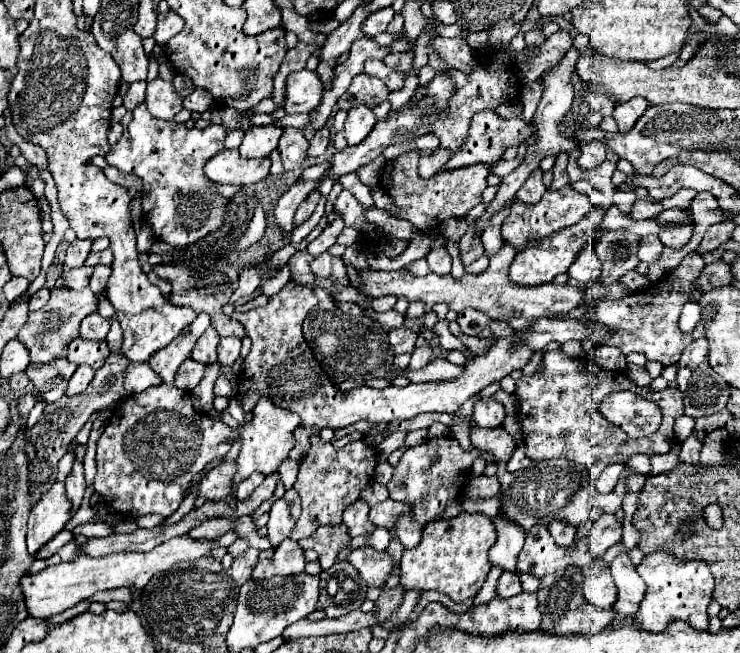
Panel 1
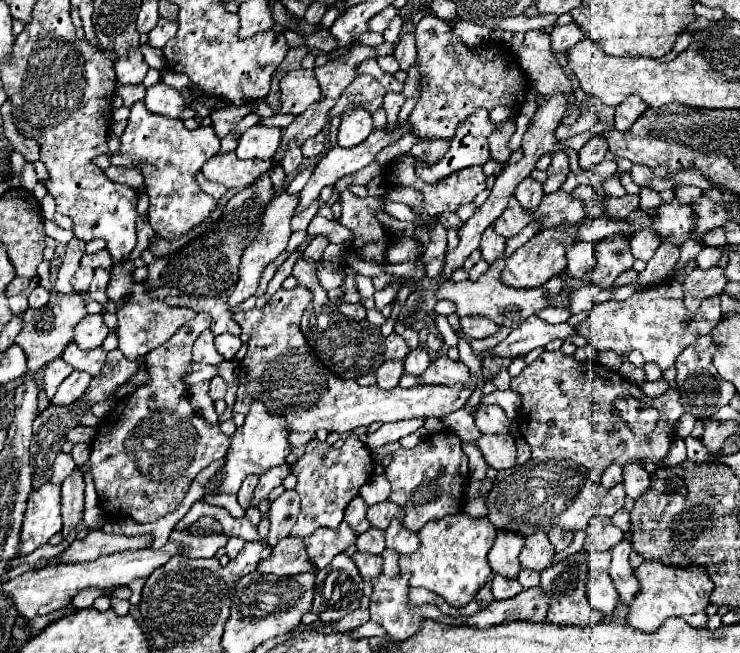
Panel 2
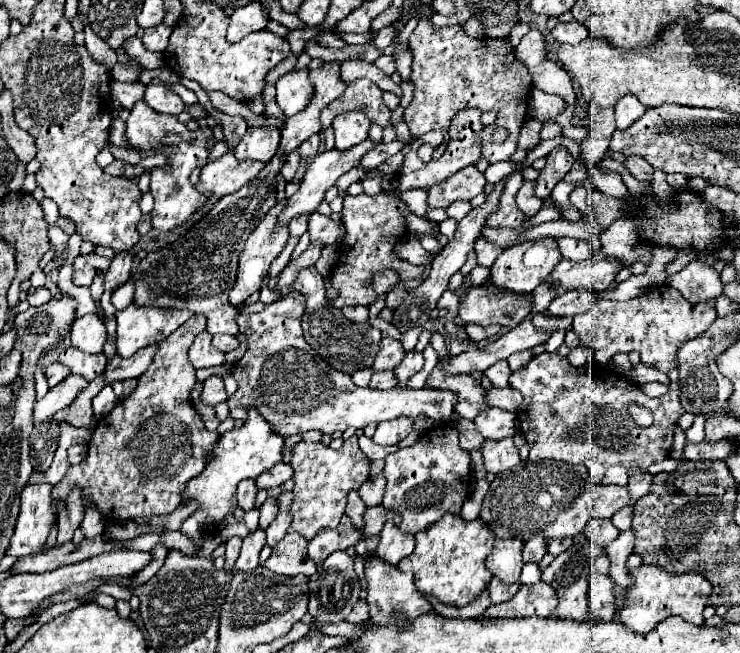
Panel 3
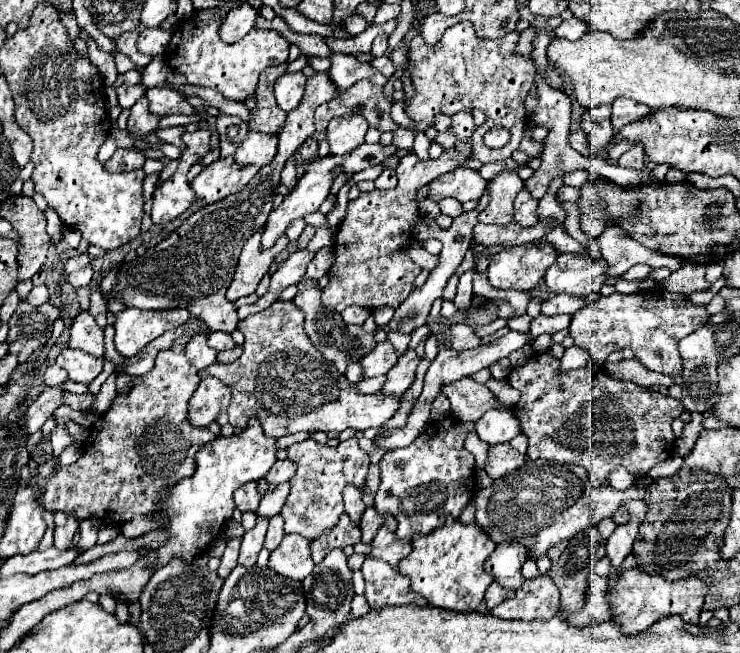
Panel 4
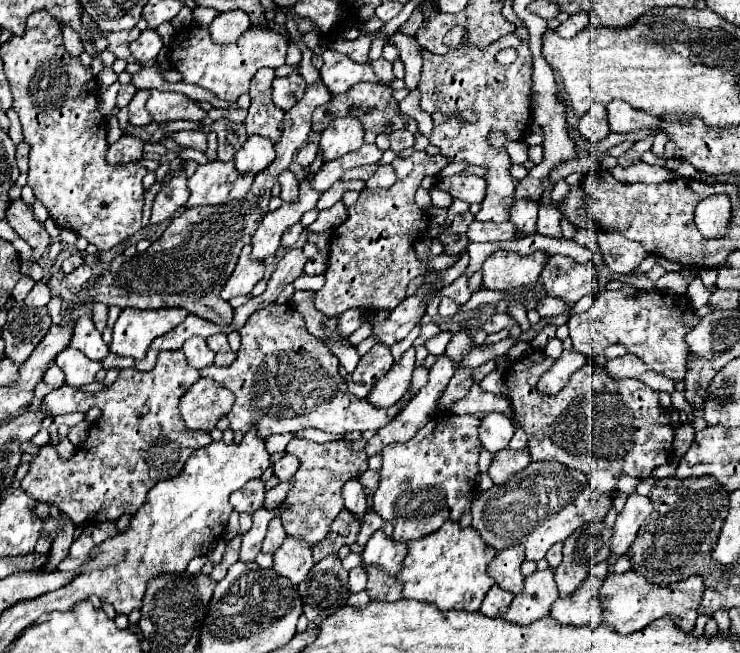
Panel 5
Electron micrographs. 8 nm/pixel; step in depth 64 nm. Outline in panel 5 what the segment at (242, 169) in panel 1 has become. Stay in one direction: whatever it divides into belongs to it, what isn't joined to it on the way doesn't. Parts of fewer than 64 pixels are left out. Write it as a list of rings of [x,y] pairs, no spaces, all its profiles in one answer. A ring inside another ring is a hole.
[[[208,162],[196,168],[196,172],[188,178],[188,188],[190,188],[190,198],[186,202],[186,208],[190,204],[198,204],[198,206],[218,206],[218,204],[226,204],[232,200],[244,200],[244,196],[250,192],[254,174],[238,174],[234,168],[234,162]]]

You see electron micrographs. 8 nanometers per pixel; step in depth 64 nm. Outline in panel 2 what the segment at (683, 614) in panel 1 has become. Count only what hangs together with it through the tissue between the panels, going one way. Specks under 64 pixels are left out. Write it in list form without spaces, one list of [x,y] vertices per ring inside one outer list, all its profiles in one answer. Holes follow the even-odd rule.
[[[644,562],[634,570],[634,574],[638,576],[640,592],[628,606],[628,614],[626,614],[628,626],[642,630],[642,632],[656,632],[664,624],[666,618],[678,616],[678,618],[684,618],[694,628],[706,628],[708,616],[704,610],[710,604],[708,598],[714,590],[714,584],[708,578],[704,568],[700,566],[672,568],[660,562]]]

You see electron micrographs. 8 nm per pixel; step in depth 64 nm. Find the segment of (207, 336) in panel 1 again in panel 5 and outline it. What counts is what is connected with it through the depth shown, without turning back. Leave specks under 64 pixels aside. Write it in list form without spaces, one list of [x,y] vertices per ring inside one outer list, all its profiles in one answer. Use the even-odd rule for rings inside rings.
[[[200,336],[186,340],[184,346],[182,346],[182,352],[186,354],[188,364],[196,370],[202,370],[202,368],[214,364],[214,352],[206,346],[206,340],[200,338]]]

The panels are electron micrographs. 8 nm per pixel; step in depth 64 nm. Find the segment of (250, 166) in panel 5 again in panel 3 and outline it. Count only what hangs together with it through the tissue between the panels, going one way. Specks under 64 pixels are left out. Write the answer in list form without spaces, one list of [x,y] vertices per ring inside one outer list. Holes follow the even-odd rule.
[[[248,128],[242,142],[236,146],[234,154],[238,160],[258,160],[270,162],[278,150],[280,130],[278,128]]]

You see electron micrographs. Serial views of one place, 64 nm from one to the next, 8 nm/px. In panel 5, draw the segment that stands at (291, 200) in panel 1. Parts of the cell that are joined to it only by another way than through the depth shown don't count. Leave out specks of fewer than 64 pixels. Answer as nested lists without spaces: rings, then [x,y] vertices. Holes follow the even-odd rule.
[[[248,244],[242,248],[240,260],[238,260],[232,276],[228,278],[228,282],[220,290],[220,298],[230,300],[234,296],[250,294],[254,284],[258,280],[262,280],[262,276],[264,276],[264,264],[258,260],[250,260],[250,244]]]

